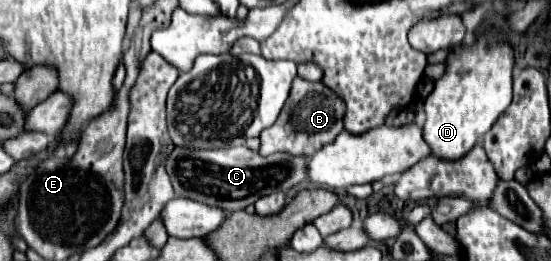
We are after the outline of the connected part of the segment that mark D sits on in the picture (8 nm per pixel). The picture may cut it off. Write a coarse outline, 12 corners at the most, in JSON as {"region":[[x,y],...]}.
{"region":[[488,31],[424,101],[434,157],[462,159],[512,103],[512,49]]}

